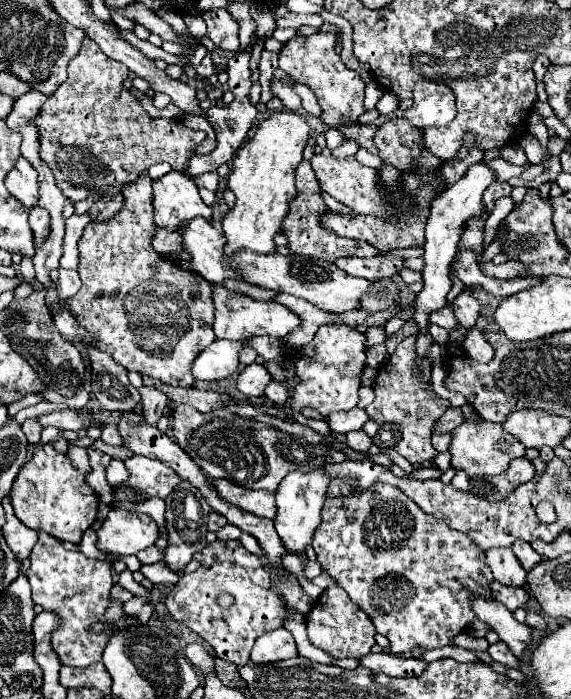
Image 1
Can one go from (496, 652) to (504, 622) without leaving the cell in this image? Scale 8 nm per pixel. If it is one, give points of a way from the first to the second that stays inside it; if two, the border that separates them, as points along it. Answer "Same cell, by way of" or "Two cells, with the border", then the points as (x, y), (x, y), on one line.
Two cells, with the border (501, 641), (505, 642), (509, 650), (520, 659)

